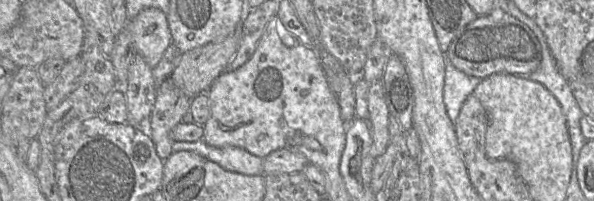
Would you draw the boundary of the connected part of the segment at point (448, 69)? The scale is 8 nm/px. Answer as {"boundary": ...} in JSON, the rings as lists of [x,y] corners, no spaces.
{"boundary":[[[445,53],[444,56],[445,84],[443,87],[443,99],[448,117],[455,124],[463,103],[473,94],[481,79],[458,70]]]}

